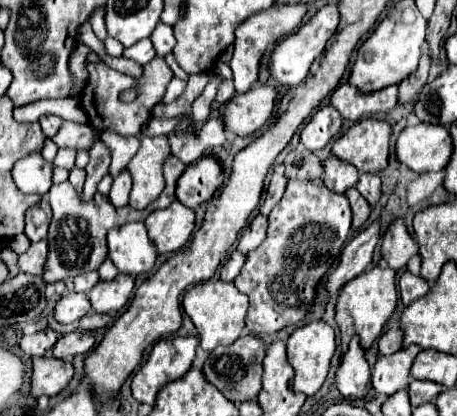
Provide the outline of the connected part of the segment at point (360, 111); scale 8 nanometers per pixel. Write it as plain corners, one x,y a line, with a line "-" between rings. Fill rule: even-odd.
343,83
333,91
331,105
341,113
343,119
357,123
375,113
393,109
397,105
397,85
389,85
373,93
361,93
353,85

